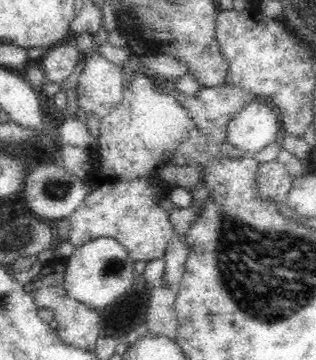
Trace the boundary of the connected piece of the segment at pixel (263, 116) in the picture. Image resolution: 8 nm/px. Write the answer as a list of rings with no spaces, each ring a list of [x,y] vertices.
[[[254,98],[230,120],[226,142],[234,150],[242,152],[242,158],[250,158],[262,152],[266,146],[278,142],[278,128],[280,118],[276,108],[262,98]]]

